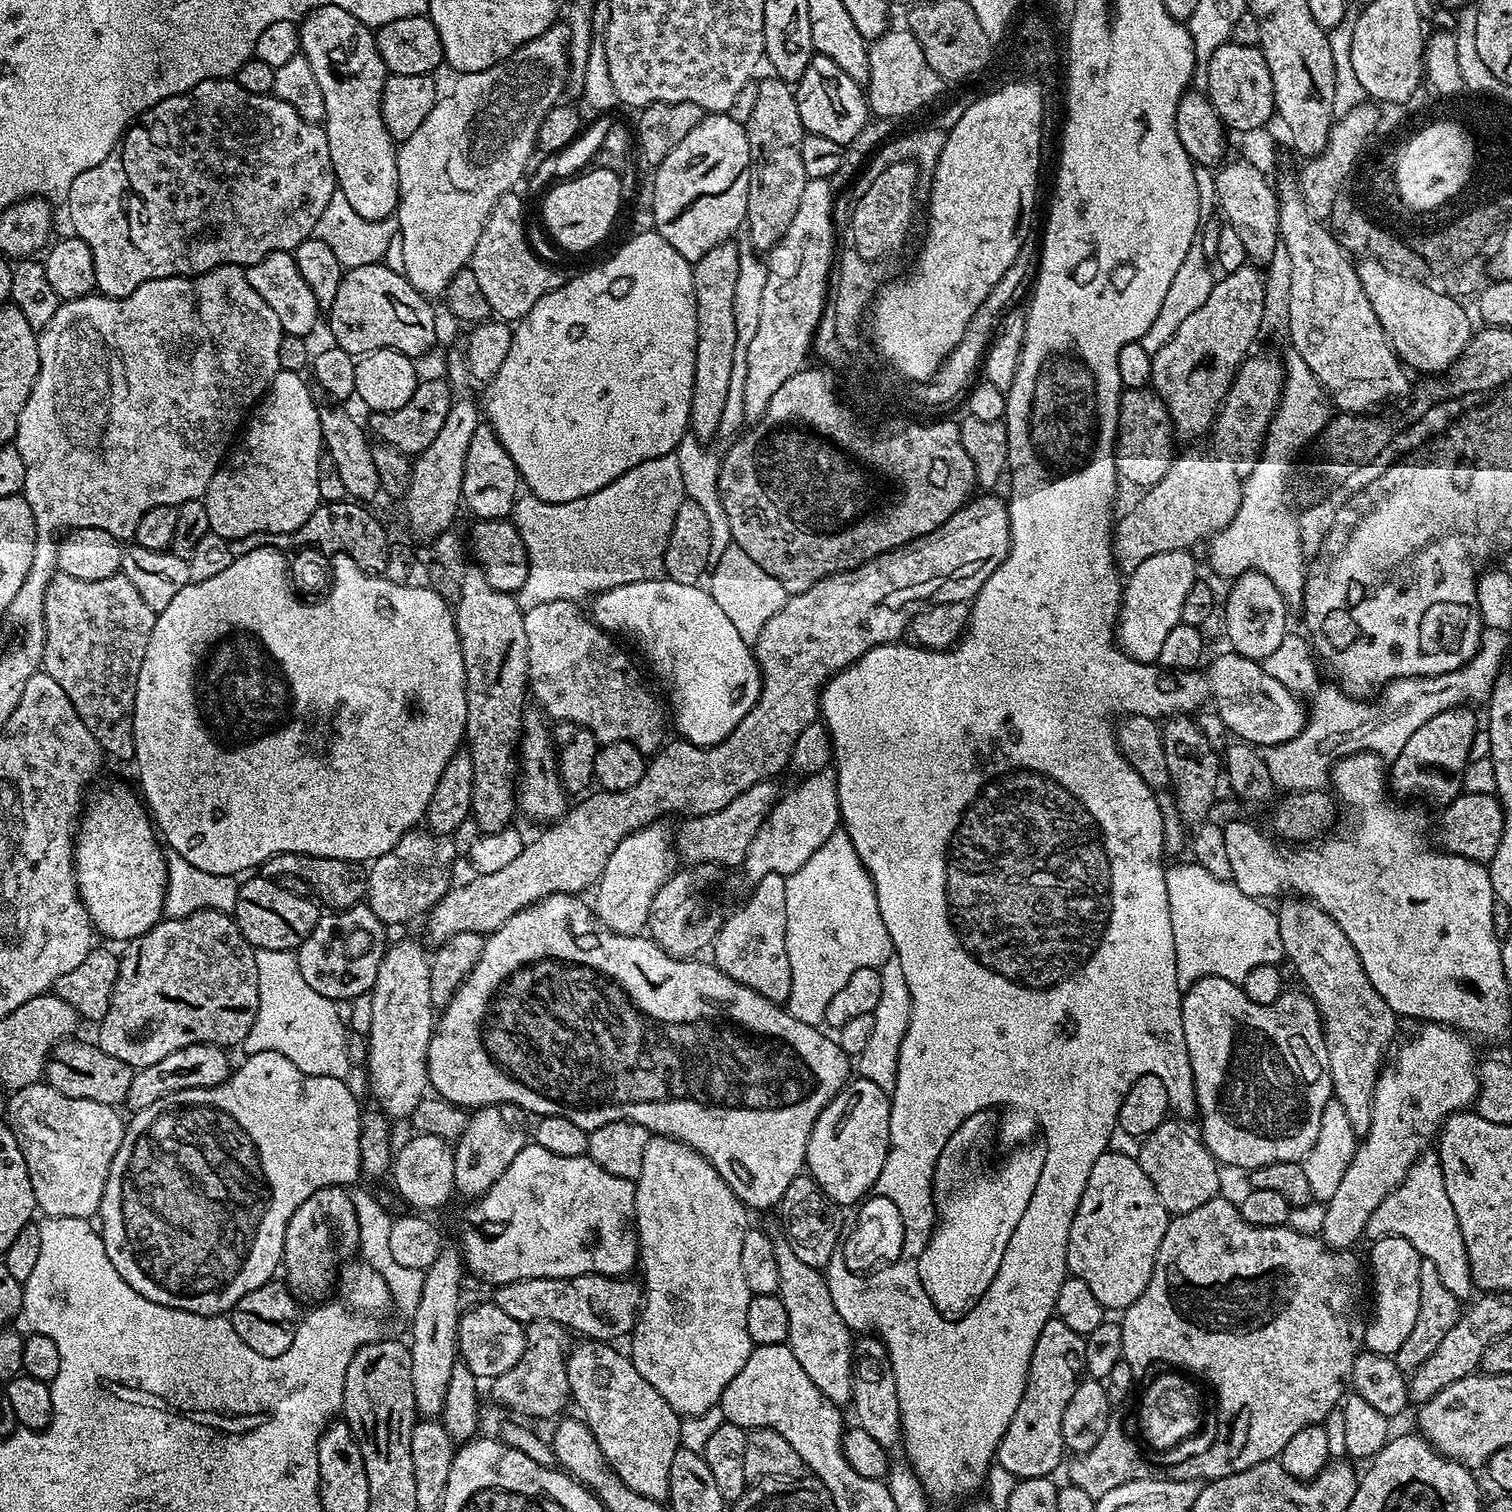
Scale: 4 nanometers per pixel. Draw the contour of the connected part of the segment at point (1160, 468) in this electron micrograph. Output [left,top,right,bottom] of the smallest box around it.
[1116,388,1174,490]

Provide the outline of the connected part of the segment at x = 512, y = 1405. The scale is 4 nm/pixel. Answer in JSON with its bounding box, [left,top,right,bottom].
[491,1321,572,1420]

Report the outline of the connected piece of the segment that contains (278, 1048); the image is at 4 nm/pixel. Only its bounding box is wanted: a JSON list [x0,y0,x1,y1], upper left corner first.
[242,950,354,1080]

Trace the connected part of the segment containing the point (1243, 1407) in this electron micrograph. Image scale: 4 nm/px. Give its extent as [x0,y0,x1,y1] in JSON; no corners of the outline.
[1119,1195,1366,1482]

